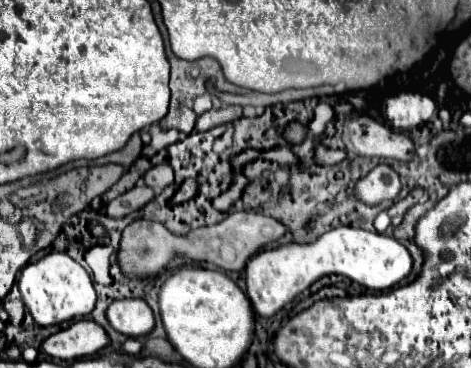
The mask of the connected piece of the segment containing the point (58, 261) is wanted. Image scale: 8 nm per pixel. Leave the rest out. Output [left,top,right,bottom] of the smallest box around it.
[18,251,97,327]

